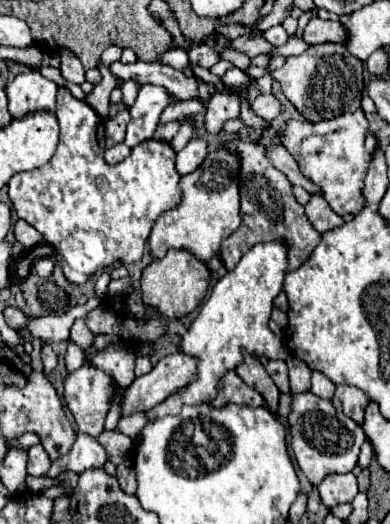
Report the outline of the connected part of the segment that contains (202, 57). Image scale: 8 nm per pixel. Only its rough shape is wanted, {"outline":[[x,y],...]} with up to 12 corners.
{"outline":[[207,45],[191,47],[189,61],[213,67],[217,53]]}

